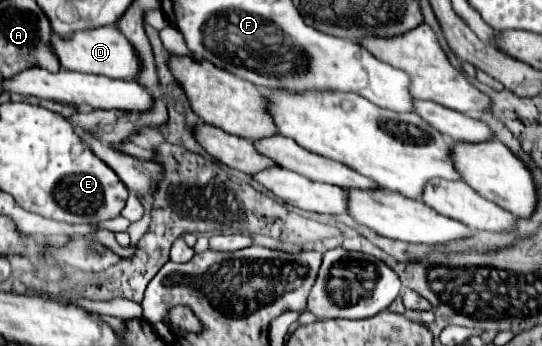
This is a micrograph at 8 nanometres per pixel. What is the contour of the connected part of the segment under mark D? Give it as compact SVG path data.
M105 25L93 31L79 31L79 35L73 35L73 39L61 39L61 35L53 33L53 53L57 55L63 69L95 73L113 79L135 79L141 67L135 49L115 25Z

